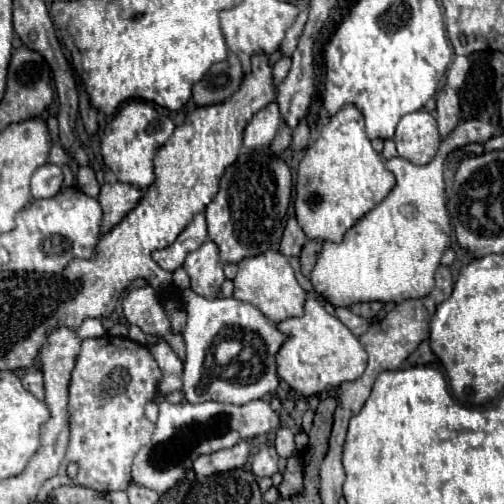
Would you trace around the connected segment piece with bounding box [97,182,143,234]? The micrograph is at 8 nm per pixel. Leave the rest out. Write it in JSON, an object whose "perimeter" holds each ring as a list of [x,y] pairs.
{"perimeter":[[[103,184],[99,192],[99,204],[103,208],[103,218],[101,218],[101,234],[109,232],[115,224],[121,222],[121,218],[141,200],[143,190],[129,186],[129,184]]]}

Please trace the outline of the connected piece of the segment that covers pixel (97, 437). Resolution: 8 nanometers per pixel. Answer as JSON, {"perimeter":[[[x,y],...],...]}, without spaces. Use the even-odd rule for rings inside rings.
{"perimeter":[[[101,336],[81,342],[75,368],[69,382],[69,446],[59,472],[63,484],[99,484],[101,492],[127,490],[131,484],[131,464],[141,446],[149,444],[155,424],[143,414],[143,406],[157,394],[157,380],[161,372],[149,350],[129,338]],[[75,462],[79,476],[71,482],[65,468]]]}

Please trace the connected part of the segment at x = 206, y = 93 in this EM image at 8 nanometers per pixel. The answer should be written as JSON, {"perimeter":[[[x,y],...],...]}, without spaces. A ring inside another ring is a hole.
{"perimeter":[[[229,52],[223,62],[217,62],[209,72],[193,86],[193,100],[197,106],[209,106],[227,100],[241,84],[243,70],[239,58]]]}

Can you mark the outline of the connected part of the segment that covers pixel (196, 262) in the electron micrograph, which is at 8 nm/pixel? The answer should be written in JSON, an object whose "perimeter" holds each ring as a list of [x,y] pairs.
{"perimeter":[[[207,240],[201,248],[191,252],[185,258],[183,268],[191,278],[193,292],[205,298],[215,298],[225,280],[225,274],[223,274],[223,262],[219,258],[219,248],[213,240]]]}

